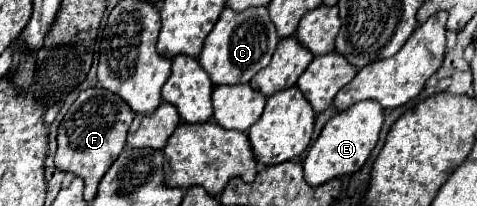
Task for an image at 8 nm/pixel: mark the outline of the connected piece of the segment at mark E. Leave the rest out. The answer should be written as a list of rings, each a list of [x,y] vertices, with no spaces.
[[[363,101],[357,103],[355,107],[349,107],[343,113],[337,113],[331,121],[327,121],[319,139],[313,143],[303,161],[305,181],[311,187],[319,187],[331,179],[359,171],[365,165],[373,147],[377,145],[381,127],[383,127],[383,109],[375,101]]]

